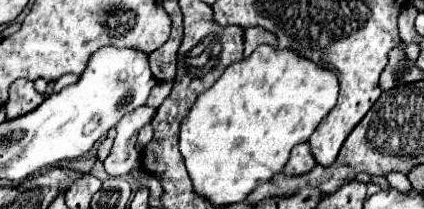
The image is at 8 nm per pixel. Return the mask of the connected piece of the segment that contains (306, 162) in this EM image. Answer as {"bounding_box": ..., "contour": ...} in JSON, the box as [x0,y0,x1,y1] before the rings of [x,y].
{"bounding_box":[284,141,316,175],"contour":[[[306,141],[292,149],[292,155],[284,167],[284,173],[286,175],[302,175],[302,173],[308,173],[314,165],[316,165],[316,159],[310,151],[310,143]]]}

